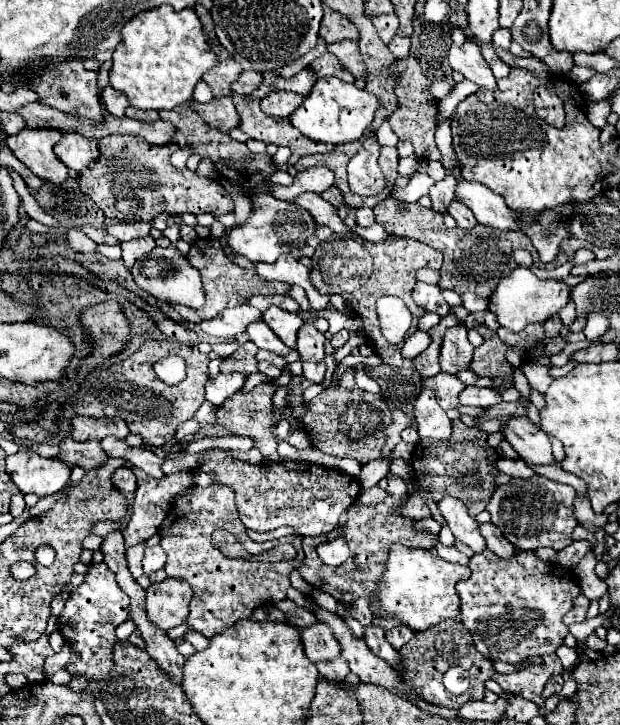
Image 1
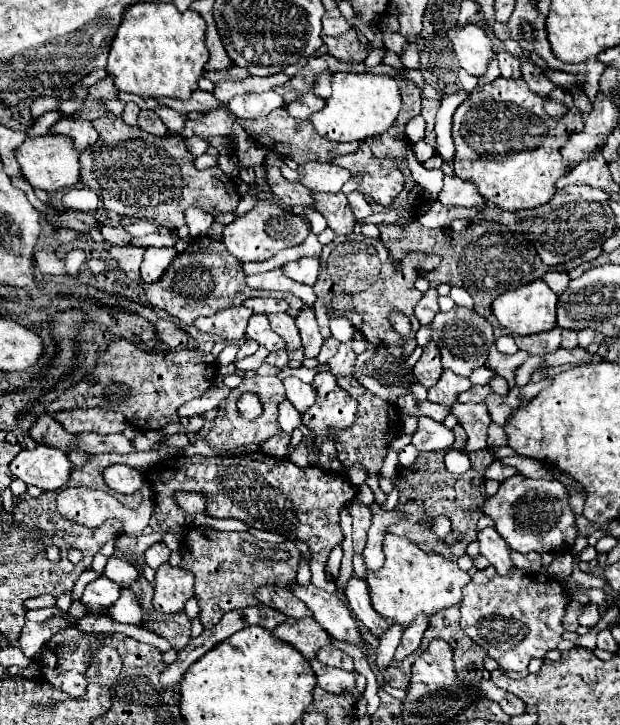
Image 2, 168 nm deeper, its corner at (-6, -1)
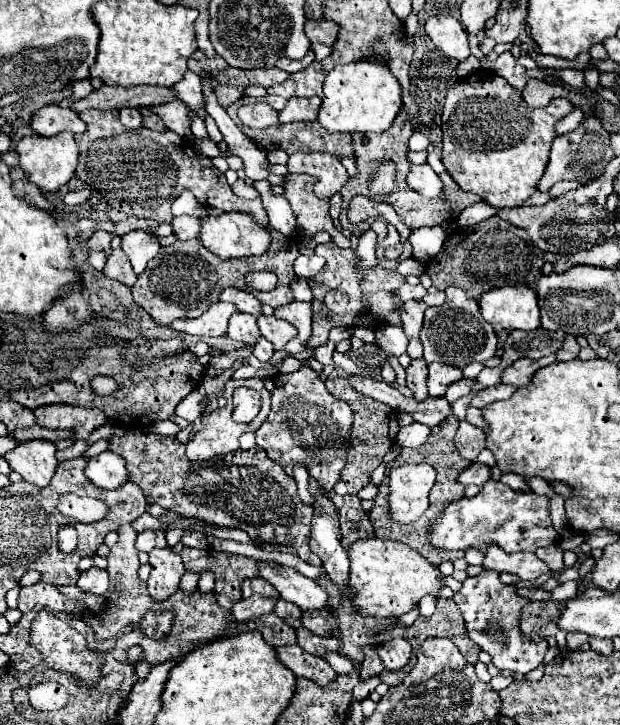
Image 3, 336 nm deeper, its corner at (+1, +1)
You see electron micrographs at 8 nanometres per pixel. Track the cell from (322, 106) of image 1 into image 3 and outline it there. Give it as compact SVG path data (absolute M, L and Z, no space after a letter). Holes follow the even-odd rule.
M353 62L333 68L325 76L323 102L317 122L327 132L385 132L391 128L397 112L401 110L401 86L385 64Z

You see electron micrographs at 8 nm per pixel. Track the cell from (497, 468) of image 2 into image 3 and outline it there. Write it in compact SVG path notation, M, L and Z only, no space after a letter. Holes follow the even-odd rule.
M473 462L465 472L459 474L459 482L469 486L469 484L477 484L477 486L483 486L487 480L491 478L491 468L487 464L479 464L479 462Z

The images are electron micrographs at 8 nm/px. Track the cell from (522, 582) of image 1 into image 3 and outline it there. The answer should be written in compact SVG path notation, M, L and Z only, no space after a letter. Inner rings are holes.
M483 570L479 576L469 576L461 590L455 592L453 600L457 602L463 618L467 636L491 656L491 662L499 670L511 670L517 674L527 674L529 670L537 668L543 662L543 656L549 648L545 638L525 638L525 634L519 628L521 622L521 610L525 604L529 604L529 598L521 598L517 594L517 588L511 584L503 584L499 580L499 572L495 570Z

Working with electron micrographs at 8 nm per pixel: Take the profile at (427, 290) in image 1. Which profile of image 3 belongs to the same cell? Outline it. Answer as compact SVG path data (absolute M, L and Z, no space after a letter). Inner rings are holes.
M421 300L405 302L403 312L401 312L401 320L403 320L403 330L405 330L407 338L419 338L425 310L427 310L427 304Z

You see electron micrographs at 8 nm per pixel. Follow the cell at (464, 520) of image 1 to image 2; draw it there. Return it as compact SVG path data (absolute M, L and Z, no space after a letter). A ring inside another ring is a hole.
M484 528L482 532L478 532L478 542L480 554L490 560L498 574L508 574L510 570L514 570L510 548L506 546L506 542L502 542L502 536L494 528Z

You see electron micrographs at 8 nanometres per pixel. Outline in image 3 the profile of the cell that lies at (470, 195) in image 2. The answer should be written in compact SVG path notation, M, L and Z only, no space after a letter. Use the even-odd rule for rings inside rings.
M411 166L411 172L407 174L407 184L417 190L419 194L427 198L441 198L443 196L443 182L441 178L433 172L431 166Z

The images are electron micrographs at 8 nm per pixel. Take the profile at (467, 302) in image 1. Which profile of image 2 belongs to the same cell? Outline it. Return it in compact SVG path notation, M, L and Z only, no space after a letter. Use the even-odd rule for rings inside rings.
M452 288L452 290L450 290L450 298L454 300L456 306L464 306L464 308L472 308L472 306L474 306L470 294L468 294L464 288Z

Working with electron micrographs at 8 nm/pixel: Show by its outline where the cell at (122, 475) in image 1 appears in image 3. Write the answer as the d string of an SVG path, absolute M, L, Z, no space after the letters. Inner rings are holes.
M103 452L89 460L87 478L103 490L115 490L121 488L129 480L129 472L125 468L125 460L115 452Z

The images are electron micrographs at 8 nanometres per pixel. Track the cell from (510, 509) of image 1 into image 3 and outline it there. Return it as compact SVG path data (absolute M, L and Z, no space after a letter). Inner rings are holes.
M489 480L477 496L453 500L433 522L429 540L433 546L447 550L467 550L471 546L483 550L487 542L493 542L511 554L551 546L559 540L559 532L553 528L547 496L539 496L535 492L515 492L501 480Z

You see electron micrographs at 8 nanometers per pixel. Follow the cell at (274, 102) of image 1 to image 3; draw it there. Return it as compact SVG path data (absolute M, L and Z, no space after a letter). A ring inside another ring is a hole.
M291 98L287 100L287 106L279 112L279 122L295 122L295 120L305 120L311 122L317 116L321 98Z

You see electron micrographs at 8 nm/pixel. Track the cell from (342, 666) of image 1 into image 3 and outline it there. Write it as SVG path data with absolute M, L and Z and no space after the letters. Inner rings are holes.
M305 628L297 630L297 644L305 652L309 652L313 656L321 656L321 658L325 658L329 652L339 652L339 648L341 648L341 642L337 638L317 636L317 634L313 634L313 632L305 630Z

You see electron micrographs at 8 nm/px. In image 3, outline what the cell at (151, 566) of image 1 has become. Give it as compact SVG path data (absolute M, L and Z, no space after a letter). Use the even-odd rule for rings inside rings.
M145 530L141 534L137 534L137 550L141 552L151 552L153 548L163 548L165 544L165 534L163 532L153 532L153 530Z

